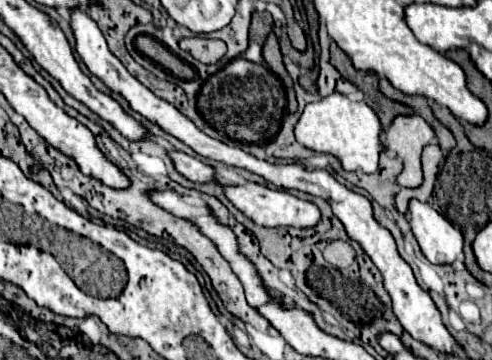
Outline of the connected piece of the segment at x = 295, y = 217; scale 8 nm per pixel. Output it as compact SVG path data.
M245 183L237 187L225 187L227 199L243 211L249 219L253 219L261 227L279 227L279 225L291 225L291 227L313 227L319 221L319 209L303 199L297 199L295 195L279 189L269 189L267 185L257 183Z

